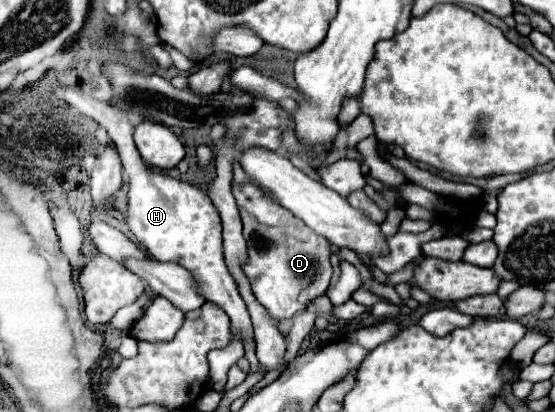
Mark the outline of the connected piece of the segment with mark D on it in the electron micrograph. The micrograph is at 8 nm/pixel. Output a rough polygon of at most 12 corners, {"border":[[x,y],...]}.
{"border":[[234,187],[244,271],[276,323],[324,295],[330,243]]}

